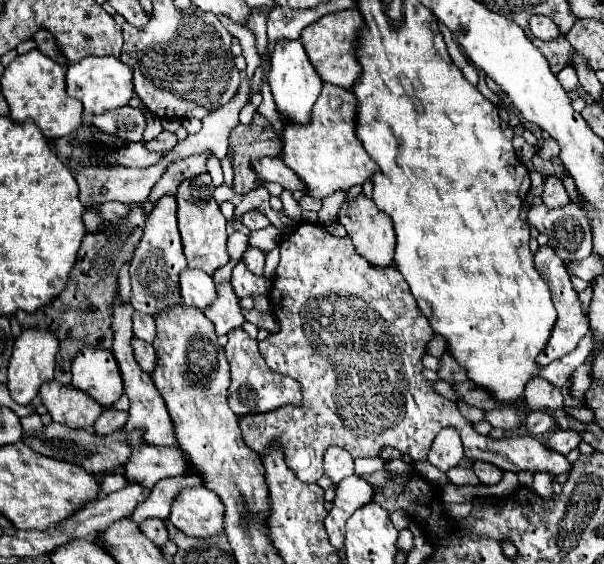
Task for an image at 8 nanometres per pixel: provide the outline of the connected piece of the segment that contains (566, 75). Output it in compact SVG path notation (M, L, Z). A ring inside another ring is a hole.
M565 66L559 74L557 74L557 78L559 78L559 82L563 84L563 88L569 92L569 90L577 90L577 86L579 86L579 82L577 82L577 74L575 74L575 70L573 70L573 66Z

